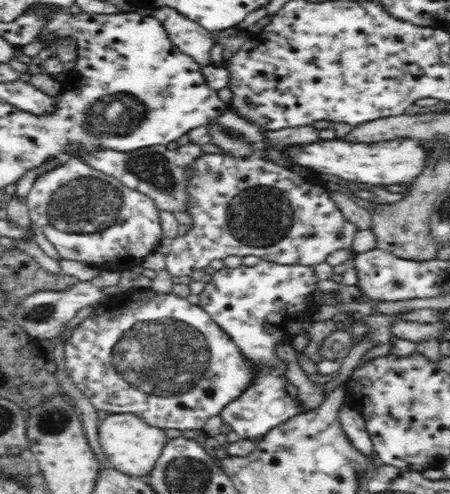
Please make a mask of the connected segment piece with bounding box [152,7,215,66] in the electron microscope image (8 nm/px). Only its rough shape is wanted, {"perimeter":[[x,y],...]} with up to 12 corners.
{"perimeter":[[170,7],[153,9],[168,37],[200,66],[212,64],[210,31]]}

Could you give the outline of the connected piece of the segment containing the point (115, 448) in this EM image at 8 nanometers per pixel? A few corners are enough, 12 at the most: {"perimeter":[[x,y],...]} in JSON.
{"perimeter":[[130,413],[97,430],[112,469],[143,478],[169,441]]}

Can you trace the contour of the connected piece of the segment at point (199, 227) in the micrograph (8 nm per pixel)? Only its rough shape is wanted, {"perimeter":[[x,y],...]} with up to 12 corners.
{"perimeter":[[261,158],[197,159],[172,276],[351,249],[325,185]]}

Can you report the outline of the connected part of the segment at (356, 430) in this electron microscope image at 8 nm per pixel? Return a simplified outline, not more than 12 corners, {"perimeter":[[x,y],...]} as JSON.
{"perimeter":[[346,401],[339,419],[352,446],[376,458],[364,417]]}

